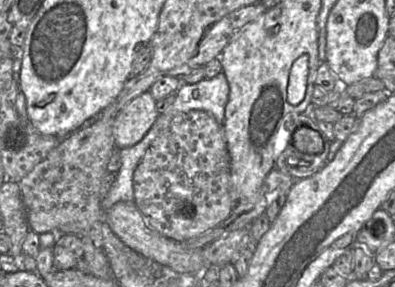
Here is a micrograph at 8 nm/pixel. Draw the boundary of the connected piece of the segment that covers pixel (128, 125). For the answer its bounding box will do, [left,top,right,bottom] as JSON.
[113,91,159,150]

